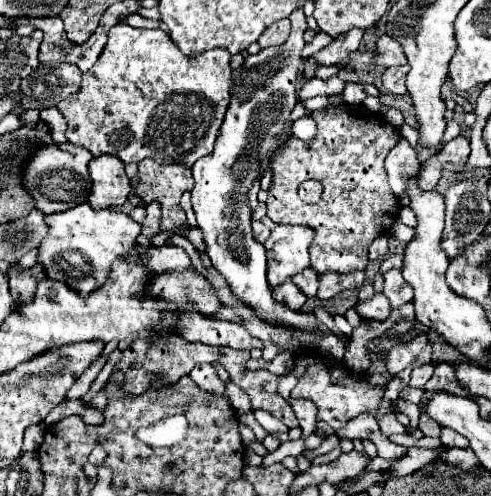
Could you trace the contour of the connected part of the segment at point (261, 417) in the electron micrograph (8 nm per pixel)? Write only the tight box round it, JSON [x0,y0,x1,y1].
[254,411,284,433]

